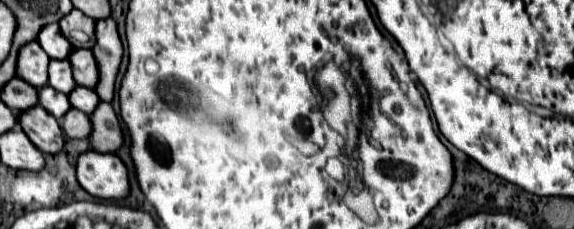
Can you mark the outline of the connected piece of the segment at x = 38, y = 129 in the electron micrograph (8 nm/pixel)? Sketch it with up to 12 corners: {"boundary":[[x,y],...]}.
{"boundary":[[41,105],[19,115],[19,125],[43,153],[63,149],[63,129]]}

